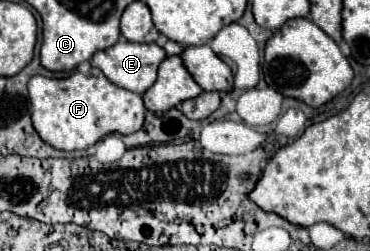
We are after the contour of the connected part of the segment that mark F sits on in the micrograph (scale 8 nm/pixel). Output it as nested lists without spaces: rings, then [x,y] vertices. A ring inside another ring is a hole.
[[[98,68],[88,74],[72,72],[68,78],[34,76],[28,82],[32,122],[38,136],[58,150],[84,150],[110,132],[132,134],[144,124],[144,102],[140,94],[112,84]]]

